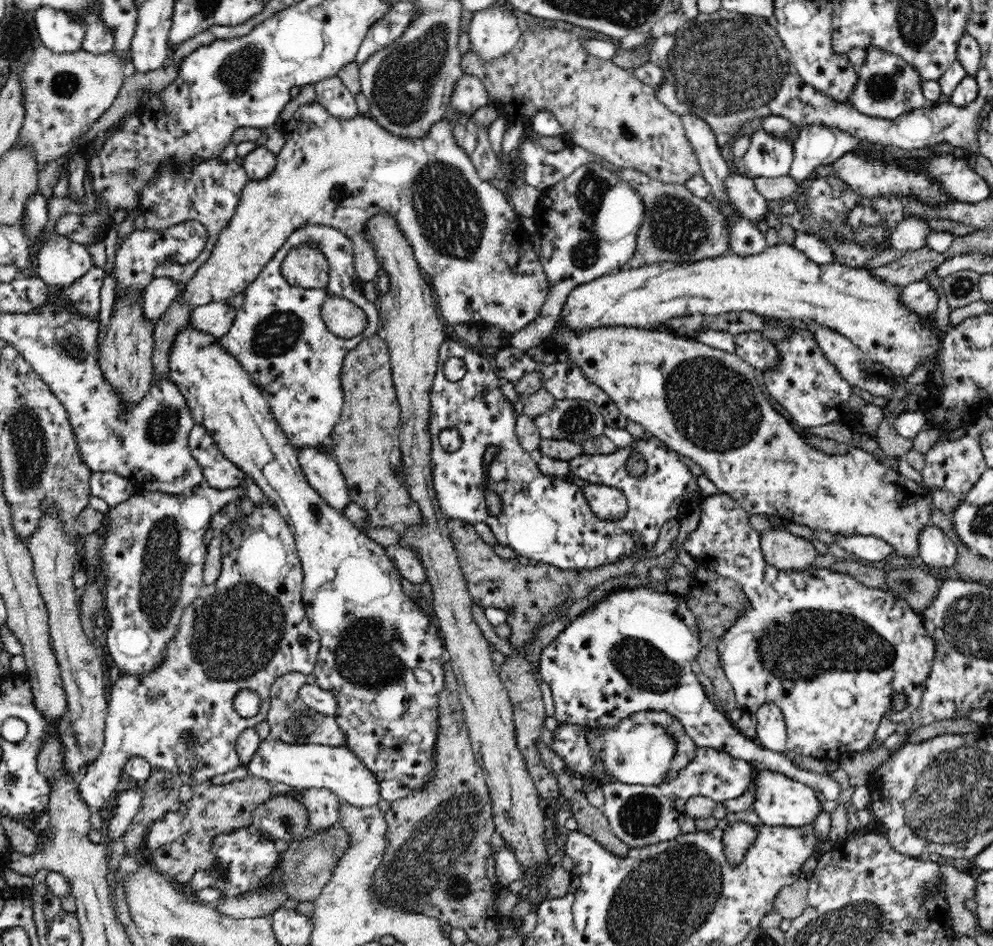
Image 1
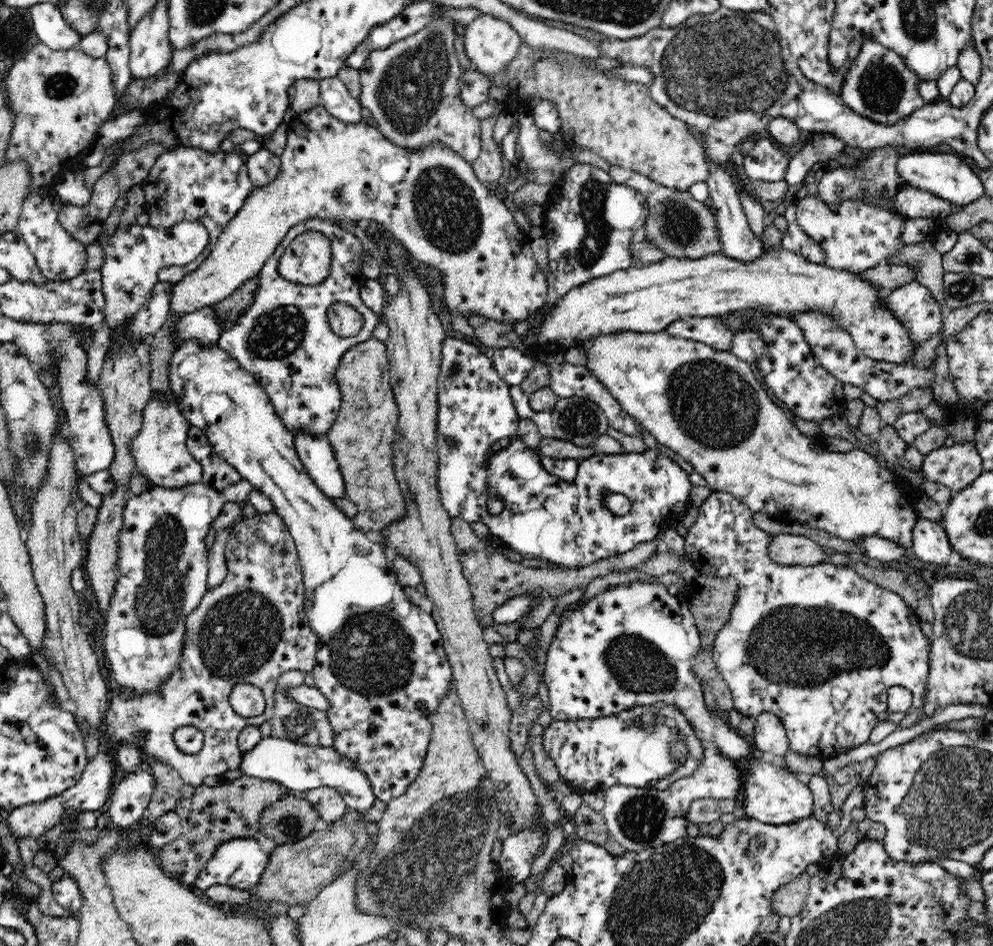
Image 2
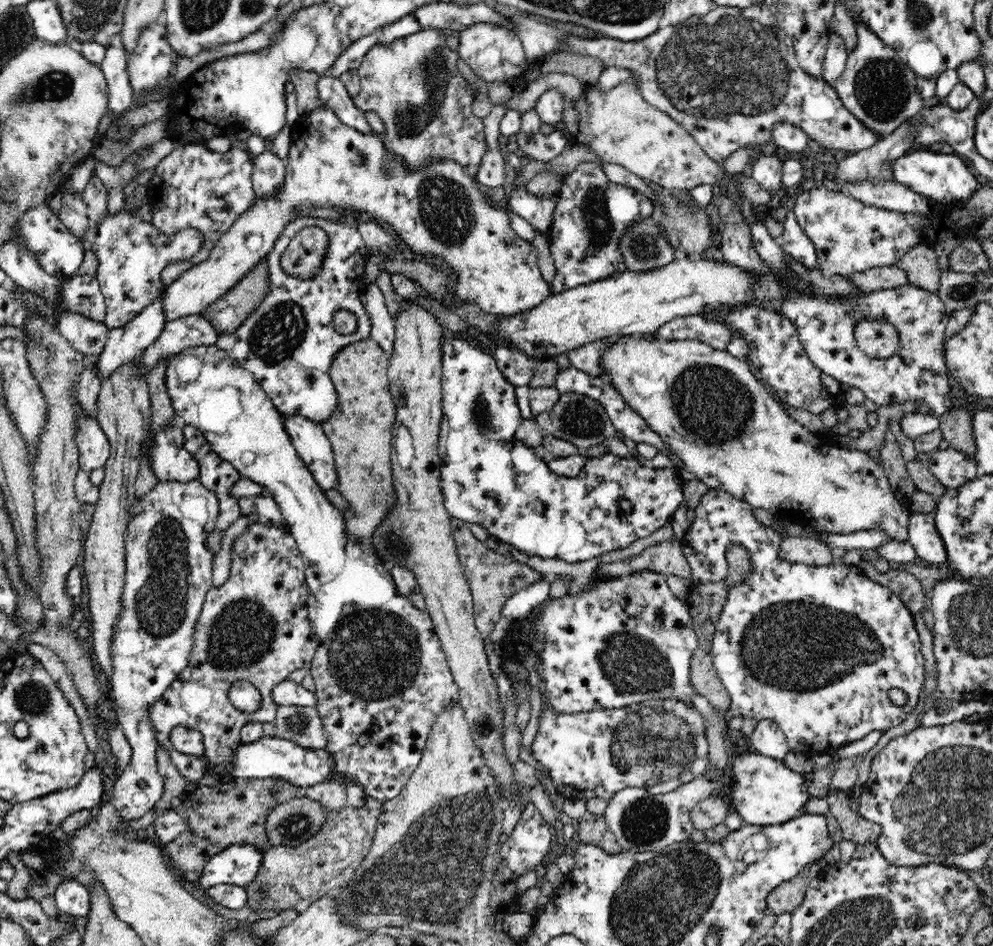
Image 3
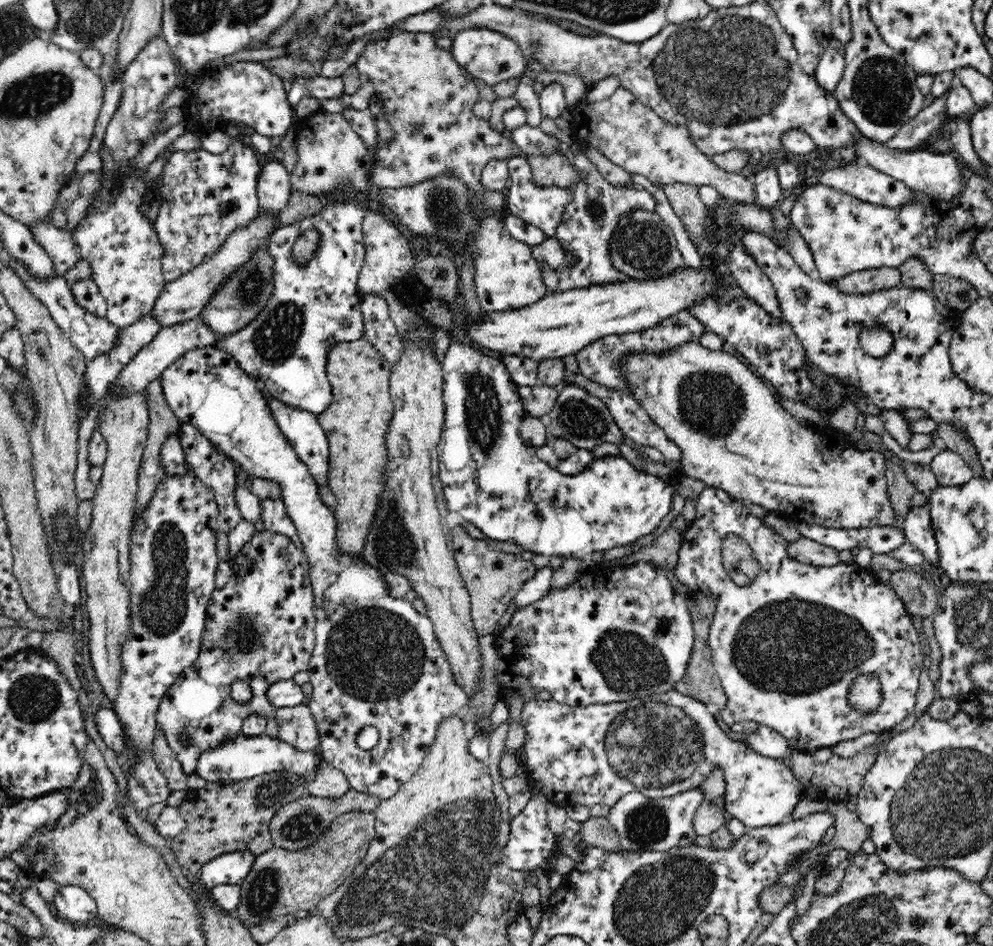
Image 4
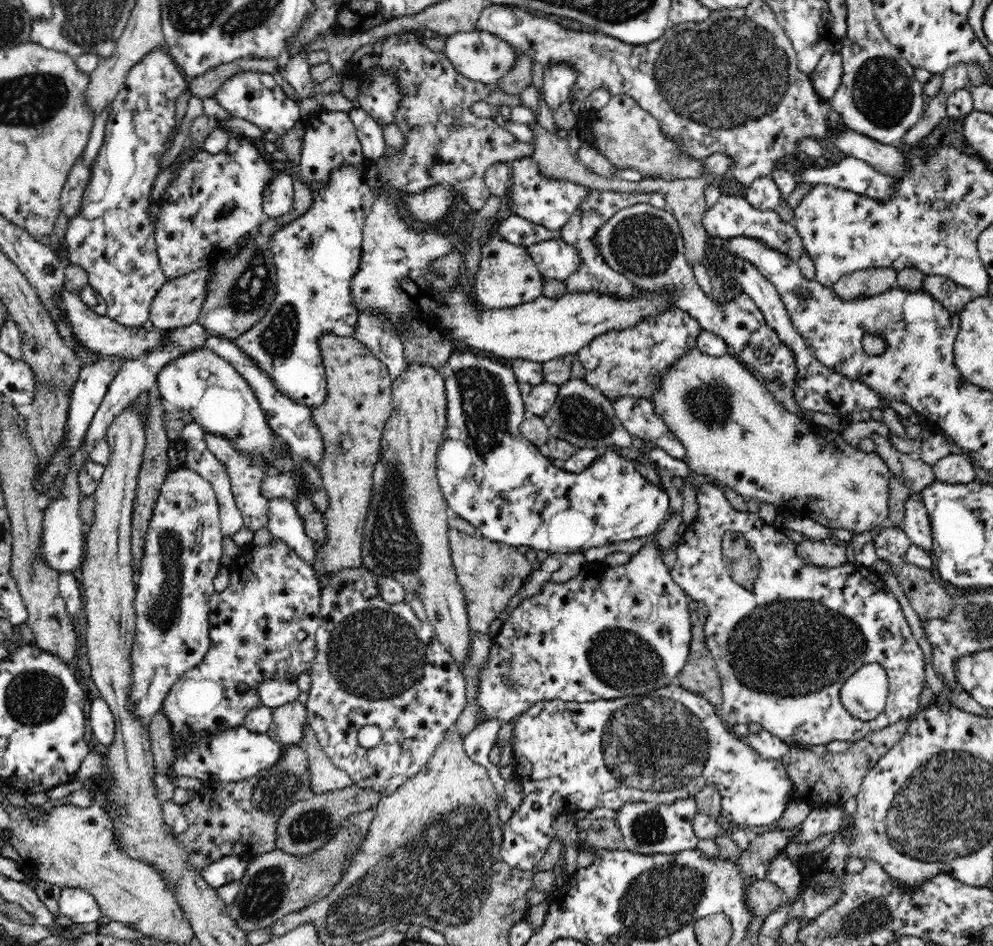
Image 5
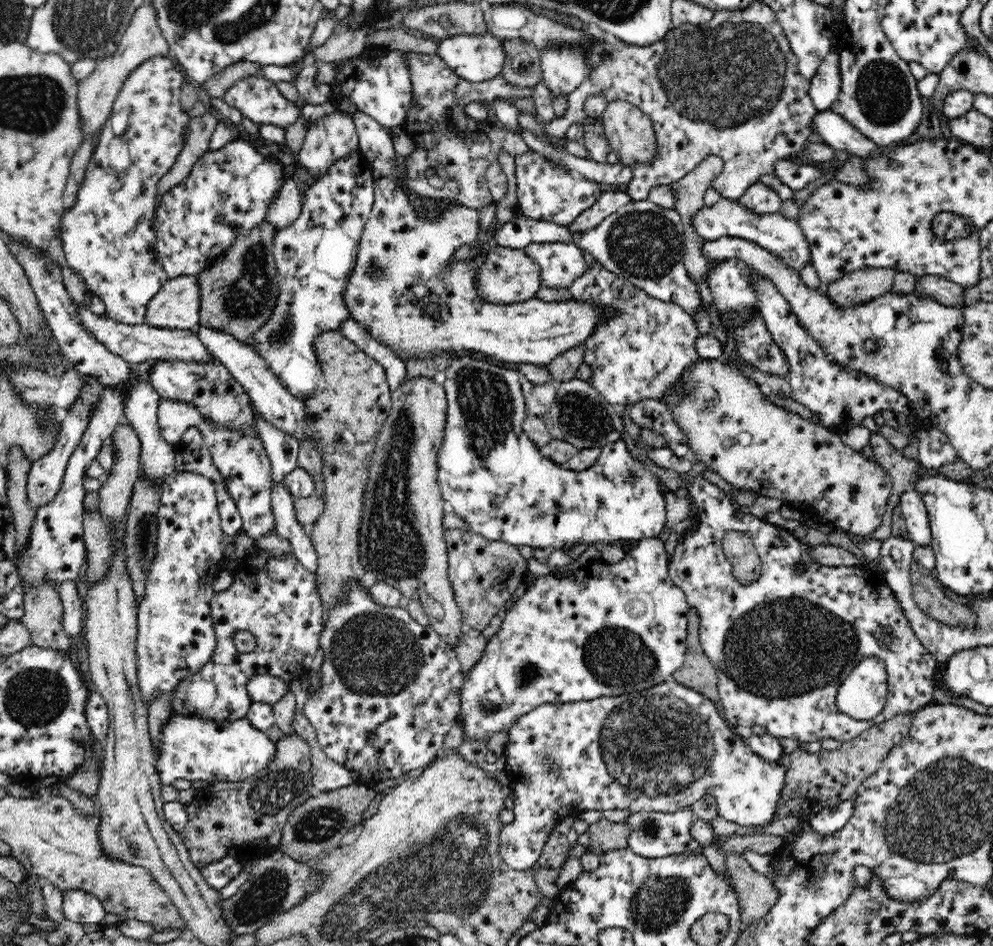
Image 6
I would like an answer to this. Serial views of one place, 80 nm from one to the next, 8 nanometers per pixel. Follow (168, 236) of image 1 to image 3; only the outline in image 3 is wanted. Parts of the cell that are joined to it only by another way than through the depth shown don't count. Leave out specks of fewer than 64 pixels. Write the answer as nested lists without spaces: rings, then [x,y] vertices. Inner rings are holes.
[[[123,208],[118,214],[106,214],[96,228],[82,236],[84,251],[94,251],[98,257],[95,272],[102,295],[105,297],[105,323],[108,328],[122,327],[136,318],[150,302],[158,299],[166,286],[161,275],[170,262],[184,262],[194,258],[204,244],[204,237],[196,229],[183,229],[169,239],[152,224],[144,222],[139,211]]]

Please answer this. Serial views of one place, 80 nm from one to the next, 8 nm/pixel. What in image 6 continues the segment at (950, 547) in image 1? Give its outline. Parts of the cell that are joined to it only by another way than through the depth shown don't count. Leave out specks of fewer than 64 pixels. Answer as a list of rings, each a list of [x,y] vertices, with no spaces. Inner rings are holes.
[[[916,490],[905,491],[899,499],[899,507],[911,540],[916,545],[930,545],[932,531],[929,525],[929,514],[920,494]]]

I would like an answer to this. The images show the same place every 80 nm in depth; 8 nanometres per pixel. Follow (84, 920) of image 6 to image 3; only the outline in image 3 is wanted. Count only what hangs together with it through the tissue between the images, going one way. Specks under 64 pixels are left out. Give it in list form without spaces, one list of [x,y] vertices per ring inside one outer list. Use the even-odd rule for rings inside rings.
[[[64,879],[57,886],[53,896],[60,913],[69,914],[75,918],[88,916],[92,901],[90,901],[88,889],[83,884]]]

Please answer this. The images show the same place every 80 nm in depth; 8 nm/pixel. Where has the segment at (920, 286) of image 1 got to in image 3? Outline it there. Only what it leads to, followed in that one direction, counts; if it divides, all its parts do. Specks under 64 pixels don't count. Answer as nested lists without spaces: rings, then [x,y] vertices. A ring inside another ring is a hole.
[[[760,214],[752,223],[752,243],[764,262],[774,274],[779,274],[790,289],[794,289],[786,300],[775,302],[775,311],[792,321],[797,328],[800,342],[806,355],[824,374],[834,377],[842,385],[860,388],[865,398],[870,398],[878,406],[902,404],[915,400],[930,407],[930,413],[940,416],[958,408],[952,403],[950,379],[946,375],[946,321],[948,312],[941,299],[932,292],[922,288],[904,285],[898,289],[887,289],[837,298],[836,296],[819,296],[807,290],[799,280],[793,280],[788,271],[789,260],[783,248],[775,242],[764,224]],[[860,320],[885,320],[895,326],[900,337],[900,352],[892,358],[869,358],[859,350],[854,330]]]

